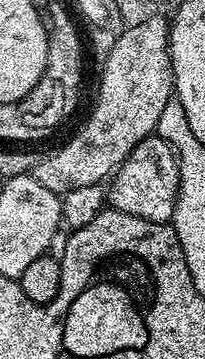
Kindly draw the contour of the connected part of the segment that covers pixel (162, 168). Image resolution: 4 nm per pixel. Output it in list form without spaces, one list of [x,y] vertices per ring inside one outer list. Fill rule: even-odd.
[[[154,133],[113,172],[107,183],[107,203],[112,210],[143,217],[143,221],[169,223],[173,217],[178,189],[177,152],[166,139]]]

